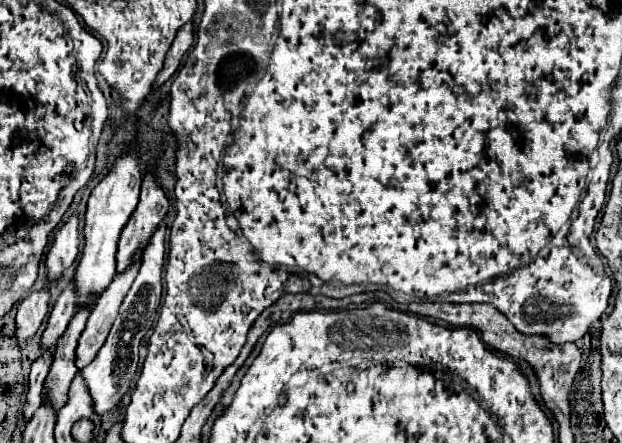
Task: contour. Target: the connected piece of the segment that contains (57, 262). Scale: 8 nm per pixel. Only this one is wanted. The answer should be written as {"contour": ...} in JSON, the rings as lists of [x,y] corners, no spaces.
{"contour":[[[72,215],[64,227],[58,229],[54,243],[46,255],[48,281],[62,279],[64,271],[76,261],[78,255],[78,215]]]}

